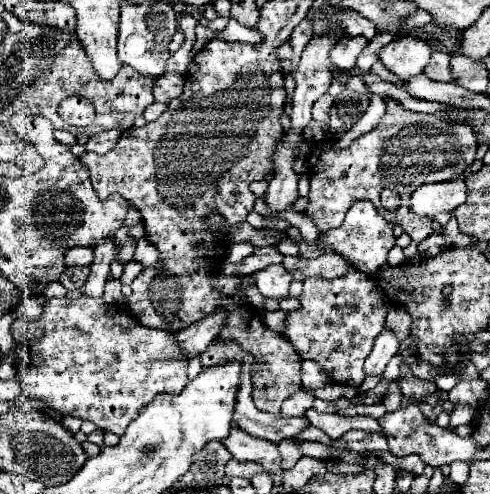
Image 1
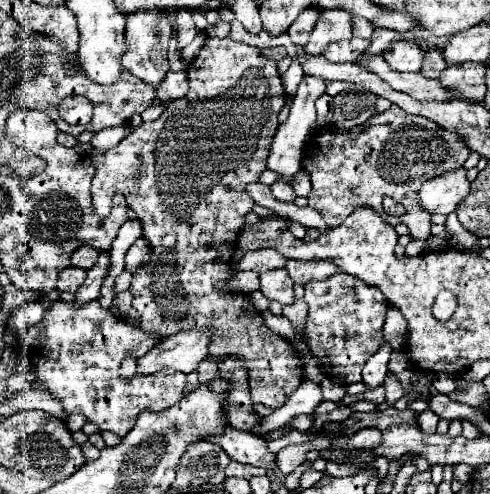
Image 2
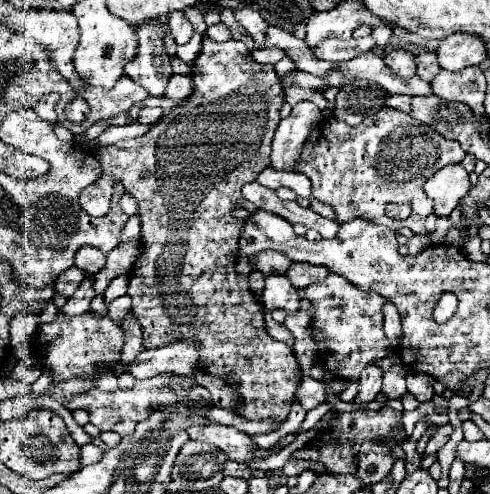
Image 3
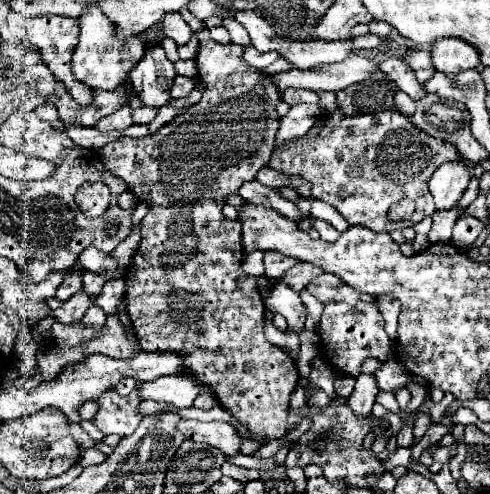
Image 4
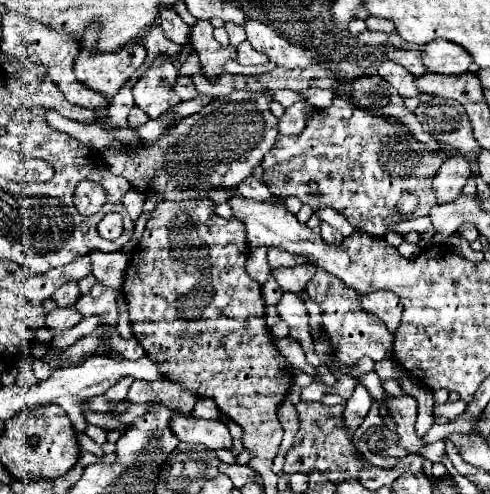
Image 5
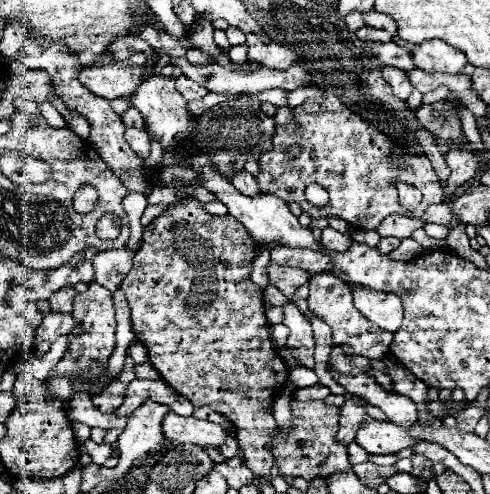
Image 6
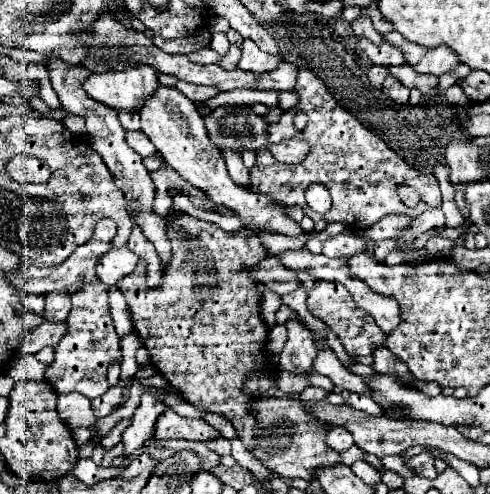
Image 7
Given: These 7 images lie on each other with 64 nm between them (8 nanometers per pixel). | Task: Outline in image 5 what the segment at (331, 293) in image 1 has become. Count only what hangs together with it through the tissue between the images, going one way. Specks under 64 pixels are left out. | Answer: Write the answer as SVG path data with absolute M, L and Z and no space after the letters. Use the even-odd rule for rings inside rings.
M348 290L348 298L350 298L350 308L340 308L340 310L326 310L324 316L324 330L330 334L330 344L332 344L332 352L334 356L344 364L344 366L352 366L356 364L358 358L362 356L370 356L372 360L384 360L392 354L392 344L394 344L394 334L388 332L384 328L384 324L374 318L372 314L366 314L360 308L360 300L358 300L358 292Z

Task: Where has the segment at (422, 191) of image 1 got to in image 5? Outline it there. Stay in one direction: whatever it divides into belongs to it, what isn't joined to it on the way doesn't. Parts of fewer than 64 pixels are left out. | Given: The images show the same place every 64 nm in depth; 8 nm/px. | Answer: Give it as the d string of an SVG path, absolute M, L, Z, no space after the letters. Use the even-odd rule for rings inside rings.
M452 154L448 160L444 160L442 168L434 176L434 194L438 198L438 204L446 204L460 195L472 175L469 164L460 154Z

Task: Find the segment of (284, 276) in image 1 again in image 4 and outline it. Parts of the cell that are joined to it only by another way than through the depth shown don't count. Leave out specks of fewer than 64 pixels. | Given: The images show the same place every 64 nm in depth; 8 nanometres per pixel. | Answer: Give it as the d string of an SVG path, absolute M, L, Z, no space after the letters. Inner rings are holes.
M278 282L276 286L270 288L268 296L264 298L264 304L268 310L282 314L292 332L296 332L296 334L302 332L304 320L306 320L306 306L302 304L300 296L292 288Z

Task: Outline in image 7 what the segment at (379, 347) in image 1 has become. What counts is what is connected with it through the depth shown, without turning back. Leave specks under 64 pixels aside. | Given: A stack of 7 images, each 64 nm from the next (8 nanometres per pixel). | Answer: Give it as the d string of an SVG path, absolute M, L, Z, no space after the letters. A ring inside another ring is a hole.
M334 426L334 428L328 432L326 444L328 444L334 452L344 452L344 450L348 450L348 448L354 444L354 440L352 440L352 434L350 434L346 428Z

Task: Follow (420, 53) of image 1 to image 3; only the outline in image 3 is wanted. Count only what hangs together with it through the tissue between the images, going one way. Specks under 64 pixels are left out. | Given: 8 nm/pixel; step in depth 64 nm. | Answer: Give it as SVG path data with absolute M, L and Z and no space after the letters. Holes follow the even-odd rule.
M392 50L386 58L384 64L398 74L400 78L412 78L412 74L416 74L416 60L410 52L406 50Z

